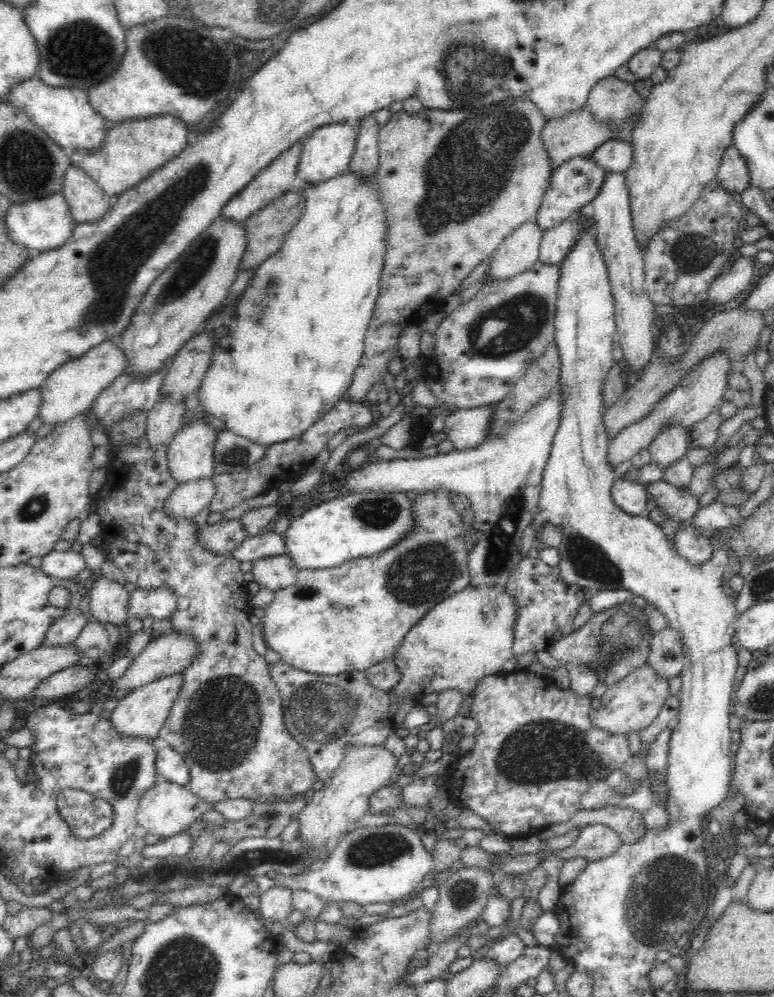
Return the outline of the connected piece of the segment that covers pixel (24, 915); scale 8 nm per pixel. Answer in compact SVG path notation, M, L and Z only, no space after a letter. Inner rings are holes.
M22 907L21 912L18 912L14 916L7 916L2 924L2 928L11 935L13 940L18 938L27 939L29 933L33 932L37 926L48 924L52 920L53 914L49 910L49 907Z

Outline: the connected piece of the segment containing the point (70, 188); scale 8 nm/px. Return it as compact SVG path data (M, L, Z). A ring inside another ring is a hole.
M74 165L66 170L62 193L77 224L98 222L111 205L111 197L82 168Z

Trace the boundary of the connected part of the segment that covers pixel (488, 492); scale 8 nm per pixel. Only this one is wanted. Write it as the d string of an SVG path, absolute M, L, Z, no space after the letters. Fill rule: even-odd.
M557 385L548 398L537 402L519 418L520 422L512 424L498 438L488 438L475 448L462 452L438 453L428 458L373 460L360 470L350 472L342 488L346 494L442 490L455 495L466 495L473 510L470 532L476 538L467 557L471 577L468 586L476 589L504 589L512 572L517 570L518 564L525 557L521 553L521 542L526 527L539 511L542 474L550 455L560 414L560 385Z

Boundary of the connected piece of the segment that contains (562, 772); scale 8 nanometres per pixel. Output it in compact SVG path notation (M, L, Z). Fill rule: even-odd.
M515 671L507 674L488 675L482 677L473 693L473 704L470 713L466 714L477 722L478 729L474 732L474 747L468 753L461 756L460 760L453 765L444 777L444 784L449 790L451 799L462 808L471 810L480 818L484 819L490 826L492 832L505 834L505 836L516 836L516 834L528 834L530 828L540 828L545 825L558 824L570 820L579 810L579 802L582 795L598 781L604 781L613 770L620 770L627 764L633 755L630 751L630 741L628 736L612 735L594 727L590 721L590 700L588 698L577 698L572 691L558 690L547 678L539 678L526 671Z

